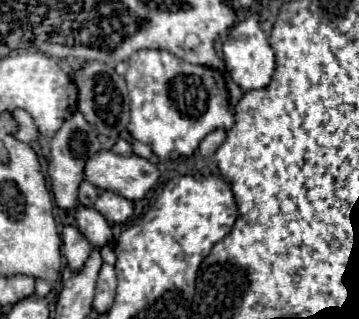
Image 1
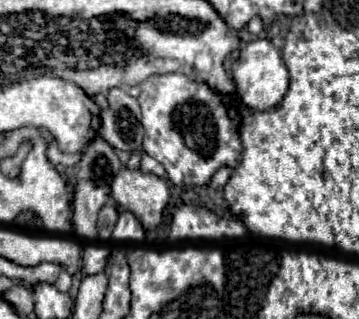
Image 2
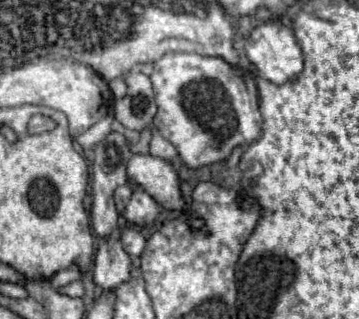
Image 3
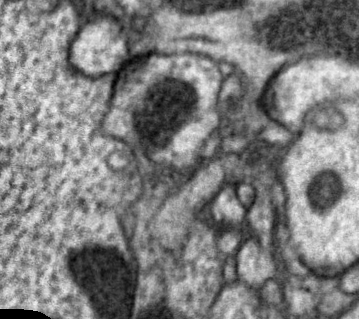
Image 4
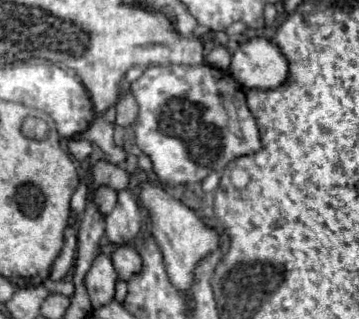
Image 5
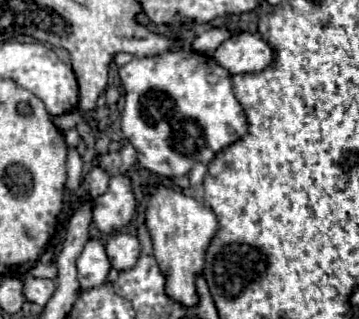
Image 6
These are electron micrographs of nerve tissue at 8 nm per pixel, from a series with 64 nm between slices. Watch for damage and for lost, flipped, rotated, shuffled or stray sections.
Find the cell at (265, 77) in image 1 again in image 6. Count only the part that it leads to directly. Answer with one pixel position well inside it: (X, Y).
(246, 53)

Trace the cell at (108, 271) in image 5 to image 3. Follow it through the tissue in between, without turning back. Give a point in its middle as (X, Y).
(112, 265)

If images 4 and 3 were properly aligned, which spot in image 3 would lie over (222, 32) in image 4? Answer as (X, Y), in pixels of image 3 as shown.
(151, 30)

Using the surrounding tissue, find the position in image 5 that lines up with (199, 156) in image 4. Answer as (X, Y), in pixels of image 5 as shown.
(155, 167)

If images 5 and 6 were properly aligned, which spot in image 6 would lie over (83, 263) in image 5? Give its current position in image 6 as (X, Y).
(72, 249)

